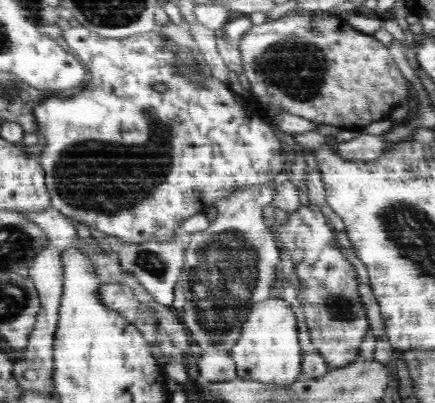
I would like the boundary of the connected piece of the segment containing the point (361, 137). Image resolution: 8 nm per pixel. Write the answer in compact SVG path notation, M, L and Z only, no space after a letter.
M359 129L359 135L353 139L337 144L336 151L340 157L348 160L373 161L378 158L388 145L385 135L364 133Z

